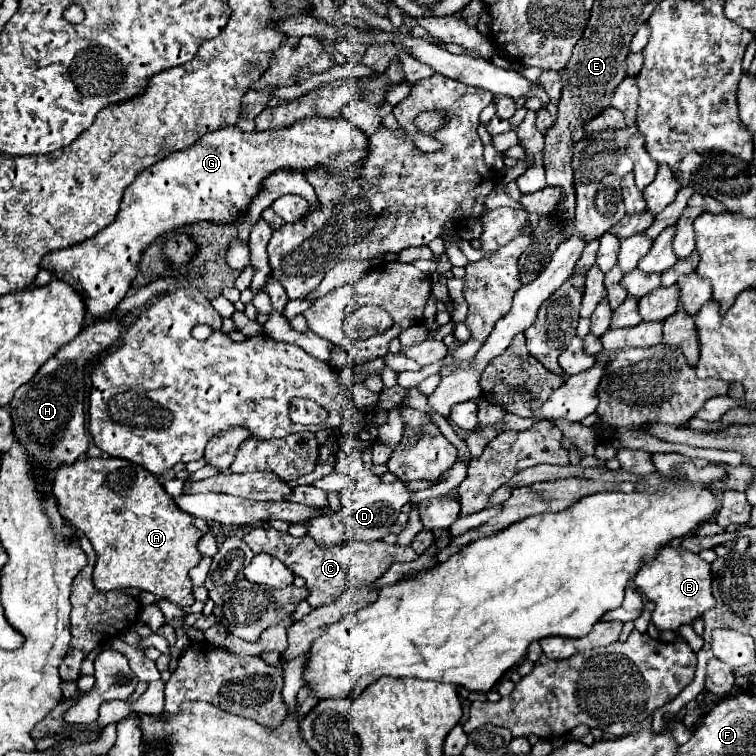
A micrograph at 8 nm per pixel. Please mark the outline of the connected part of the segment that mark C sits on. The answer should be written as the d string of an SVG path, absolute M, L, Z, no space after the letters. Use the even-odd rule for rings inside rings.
M254 528L242 538L254 554L266 552L288 564L288 568L306 580L308 598L306 602L312 608L320 608L324 604L334 602L344 590L348 588L362 588L378 580L392 564L396 562L412 562L418 558L412 546L400 546L400 544L386 544L384 540L376 542L364 542L364 540L352 540L352 544L338 544L336 548L320 548L312 540L312 536L294 538L290 534L278 532L274 528Z

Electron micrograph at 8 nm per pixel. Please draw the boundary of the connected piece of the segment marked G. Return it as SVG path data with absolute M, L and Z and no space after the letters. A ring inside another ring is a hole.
M308 118L284 130L248 132L248 134L240 132L236 126L220 128L196 140L192 148L170 154L166 160L156 162L152 168L140 172L140 176L136 176L136 180L126 188L120 212L110 226L100 230L96 236L84 240L84 244L74 244L64 250L50 252L48 256L44 256L42 268L54 272L58 280L66 280L70 286L80 290L80 296L84 298L86 304L86 312L94 318L100 318L112 312L126 296L130 282L138 274L138 260L144 248L148 248L148 244L160 234L172 232L184 224L194 224L194 222L214 222L214 224L232 224L238 220L242 222L252 198L258 196L258 192L262 190L264 178L268 178L276 170L304 172L312 168L328 168L338 176L344 176L344 180L352 180L352 176L360 176L360 160L364 160L366 154L368 154L368 136L358 126L350 124L346 118L334 118L334 120Z

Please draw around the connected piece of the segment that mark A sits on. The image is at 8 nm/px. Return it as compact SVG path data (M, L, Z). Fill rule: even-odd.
M80 458L72 466L62 466L56 470L52 494L58 500L62 518L70 526L78 528L94 546L96 566L92 580L96 590L108 592L120 588L138 588L142 592L152 592L154 596L158 596L156 600L170 600L180 608L194 604L188 572L202 558L202 554L198 552L198 540L202 532L194 528L194 518L182 512L164 492L154 474L120 458Z

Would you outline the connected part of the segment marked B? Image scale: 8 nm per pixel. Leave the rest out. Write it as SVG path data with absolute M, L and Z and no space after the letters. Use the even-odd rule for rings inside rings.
M664 546L656 552L654 558L644 560L642 568L634 578L636 586L648 600L656 604L652 612L652 622L658 630L678 630L684 624L692 624L702 618L704 612L714 608L712 596L712 572L710 564L704 562L698 554L692 554L684 548Z

